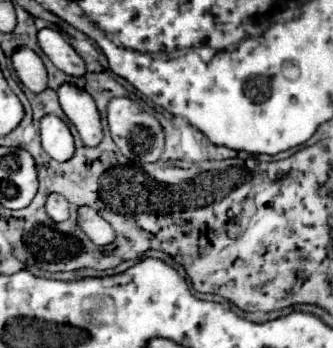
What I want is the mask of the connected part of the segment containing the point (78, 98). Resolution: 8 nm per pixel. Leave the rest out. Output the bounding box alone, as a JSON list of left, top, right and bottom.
[58,83,102,147]

